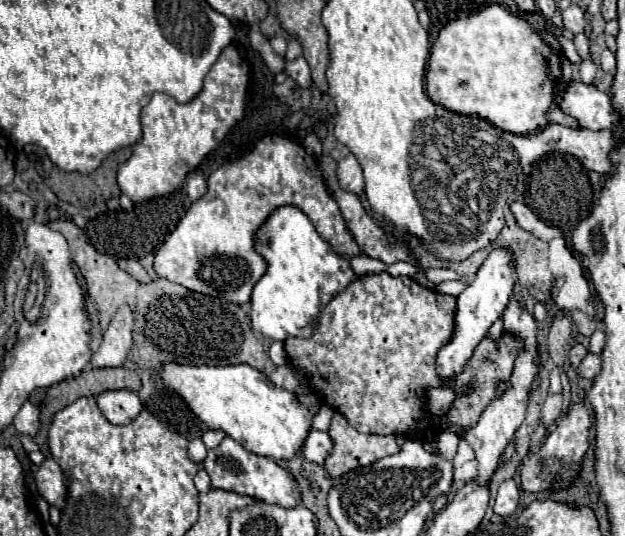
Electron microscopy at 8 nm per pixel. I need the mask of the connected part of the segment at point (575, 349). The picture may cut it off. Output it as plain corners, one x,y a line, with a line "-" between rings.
573,343
569,349
569,361
573,367
577,367
577,363
581,363
581,359
587,355
587,347
581,343

